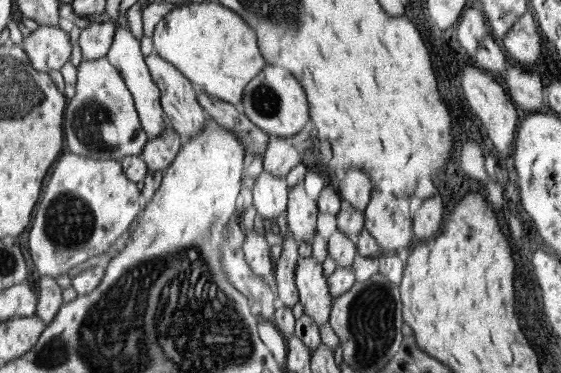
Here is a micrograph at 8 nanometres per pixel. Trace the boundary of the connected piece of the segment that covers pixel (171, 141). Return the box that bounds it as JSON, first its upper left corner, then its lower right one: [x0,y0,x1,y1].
[141,119,182,172]

